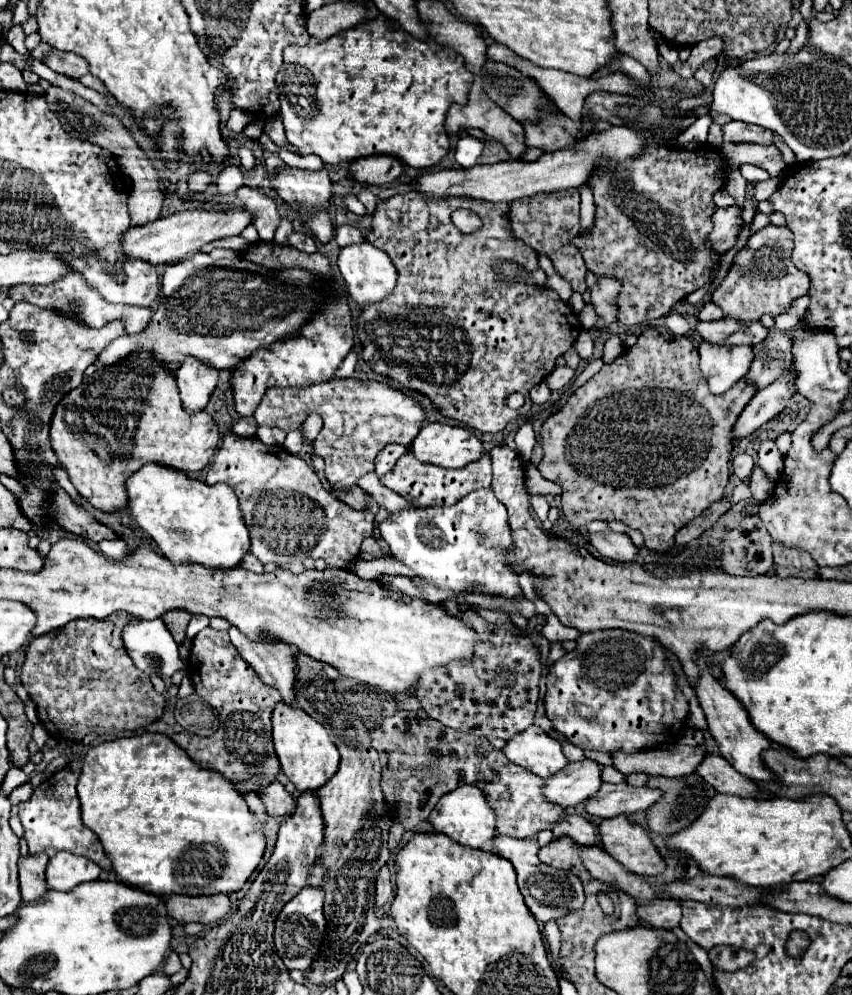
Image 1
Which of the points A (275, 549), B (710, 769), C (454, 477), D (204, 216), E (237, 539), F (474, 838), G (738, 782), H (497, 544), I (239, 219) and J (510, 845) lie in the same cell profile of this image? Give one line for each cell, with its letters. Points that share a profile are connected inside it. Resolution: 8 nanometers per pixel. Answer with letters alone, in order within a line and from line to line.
A
B G
C
D I
E
F
H
J

